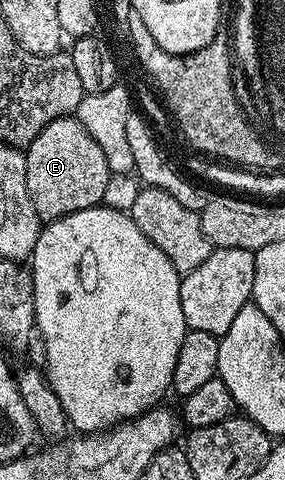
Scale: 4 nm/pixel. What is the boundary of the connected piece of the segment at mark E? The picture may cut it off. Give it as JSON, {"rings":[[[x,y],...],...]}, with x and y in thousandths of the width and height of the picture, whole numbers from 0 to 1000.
{"rings":[[[263,242],[189,248],[147,265],[119,298],[91,306],[91,390],[105,396],[119,440],[133,440],[144,463],[200,460],[232,448],[260,448],[260,440],[302,440],[354,425],[372,406],[372,381],[389,369],[393,358],[372,340],[372,323],[358,323],[358,306],[316,290],[316,277]]]}

